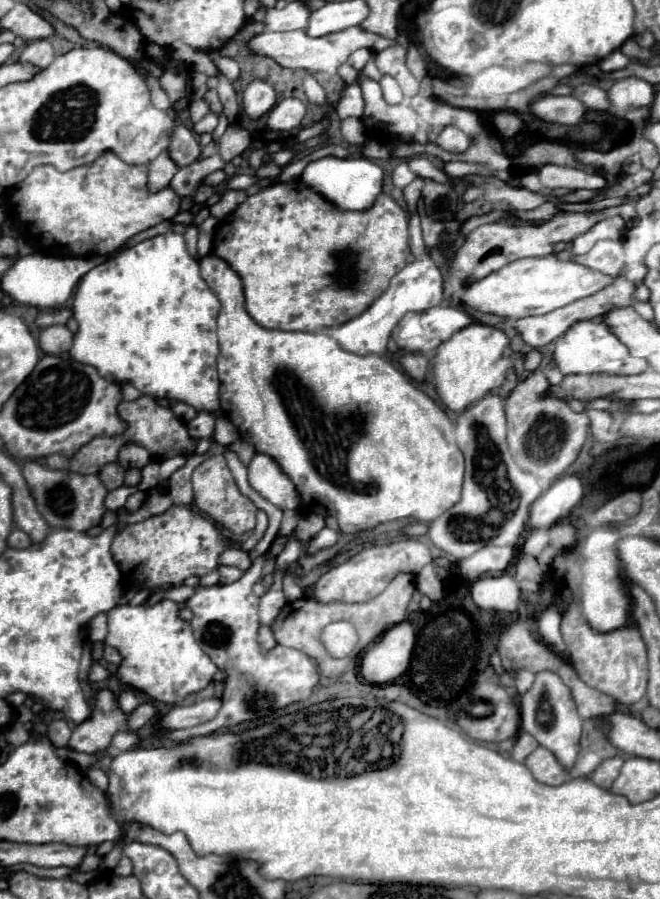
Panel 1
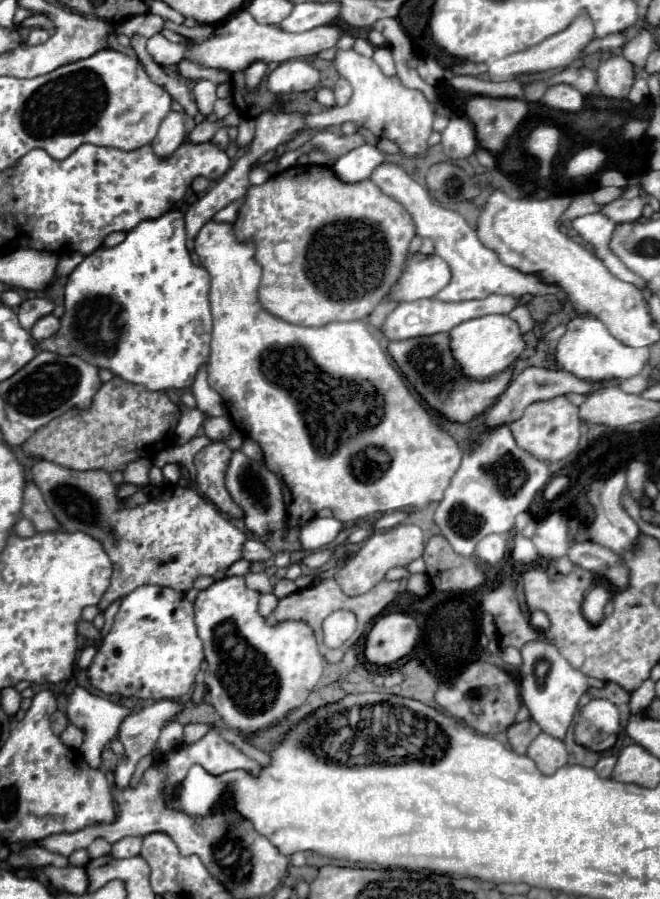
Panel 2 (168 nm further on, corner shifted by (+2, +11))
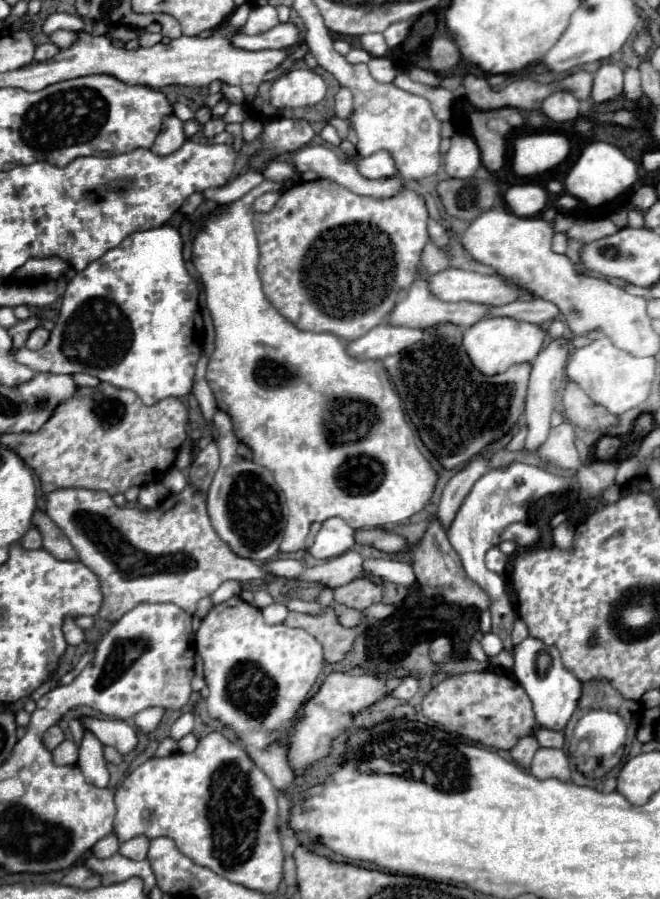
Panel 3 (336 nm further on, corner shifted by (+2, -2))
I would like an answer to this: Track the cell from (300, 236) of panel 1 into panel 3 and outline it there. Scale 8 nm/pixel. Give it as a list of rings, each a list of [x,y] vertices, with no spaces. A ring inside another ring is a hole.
[[[318,179],[318,181],[312,181],[312,183],[306,183],[306,181],[296,183],[294,187],[284,191],[284,195],[280,197],[280,201],[274,205],[274,209],[270,213],[256,213],[254,215],[254,225],[256,225],[256,231],[258,231],[256,235],[258,235],[258,251],[260,251],[258,277],[260,277],[260,284],[264,287],[264,295],[298,329],[314,331],[314,333],[324,333],[326,331],[326,333],[338,335],[346,341],[366,335],[372,327],[380,325],[388,317],[388,313],[394,309],[394,305],[398,301],[398,291],[408,289],[412,285],[412,281],[418,277],[420,253],[422,253],[424,245],[430,241],[428,239],[428,209],[426,209],[424,197],[418,195],[416,191],[404,187],[404,191],[400,191],[400,195],[392,195],[392,199],[372,199],[372,197],[356,195],[356,193],[348,191],[346,187],[340,187],[338,183],[332,183],[330,179]]]

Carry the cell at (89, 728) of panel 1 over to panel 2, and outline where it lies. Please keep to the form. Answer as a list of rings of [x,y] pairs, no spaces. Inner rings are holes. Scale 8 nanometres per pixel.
[[[68,726],[62,734],[60,734],[60,740],[68,746],[68,748],[80,748],[82,742],[84,742],[84,730],[76,728],[76,726]]]

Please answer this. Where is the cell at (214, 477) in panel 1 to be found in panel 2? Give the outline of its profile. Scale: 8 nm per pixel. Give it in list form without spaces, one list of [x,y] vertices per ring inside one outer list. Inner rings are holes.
[[[212,442],[210,446],[202,448],[194,458],[196,486],[200,494],[204,494],[220,512],[228,514],[230,518],[244,518],[244,510],[232,502],[232,496],[224,486],[230,456],[232,450],[224,442]]]

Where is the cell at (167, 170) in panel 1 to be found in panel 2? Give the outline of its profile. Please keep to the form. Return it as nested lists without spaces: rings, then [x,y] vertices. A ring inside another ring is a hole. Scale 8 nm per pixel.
[[[172,110],[172,112],[162,120],[160,130],[158,130],[158,134],[156,134],[156,138],[154,138],[154,142],[152,142],[150,146],[152,146],[152,150],[154,150],[154,154],[156,154],[158,158],[166,160],[166,158],[170,158],[170,156],[178,150],[178,146],[184,142],[184,134],[186,134],[186,130],[184,130],[182,114]]]

